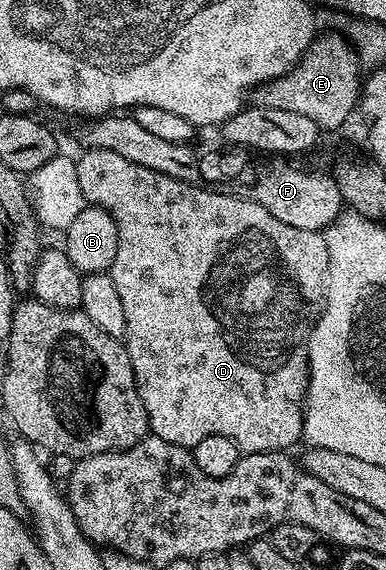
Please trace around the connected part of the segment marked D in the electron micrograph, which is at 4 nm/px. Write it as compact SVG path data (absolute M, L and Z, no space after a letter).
M95 147L80 153L82 155L76 156L75 162L79 189L85 202L111 213L119 233L119 249L115 249L111 274L115 289L119 289L119 301L123 301L123 317L127 317L123 342L131 357L131 369L135 373L143 409L147 409L150 432L163 441L171 441L171 445L186 449L199 445L203 437L231 437L238 449L247 455L268 451L288 452L289 447L297 442L300 444L305 420L305 388L309 385L309 335L317 323L317 316L321 314L325 276L329 273L324 234L295 229L295 225L286 225L284 221L279 221L279 217L271 217L271 213L267 213L267 209L255 201L231 197L200 185L185 183L182 179L155 173L155 169L145 169L143 165L135 165L135 161L127 161L127 157L119 157L119 153L111 153L111 149Z

